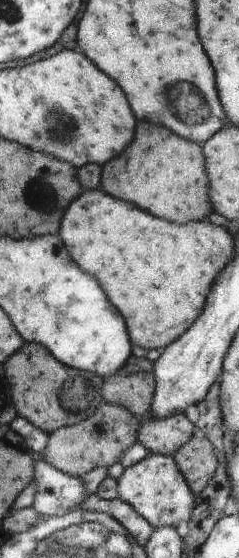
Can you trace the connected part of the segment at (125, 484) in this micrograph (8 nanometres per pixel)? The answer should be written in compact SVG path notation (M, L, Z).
M148 453L141 462L125 468L117 481L118 498L127 502L149 525L155 528L184 527L194 513L194 494L187 485L185 476L177 468L173 456Z

